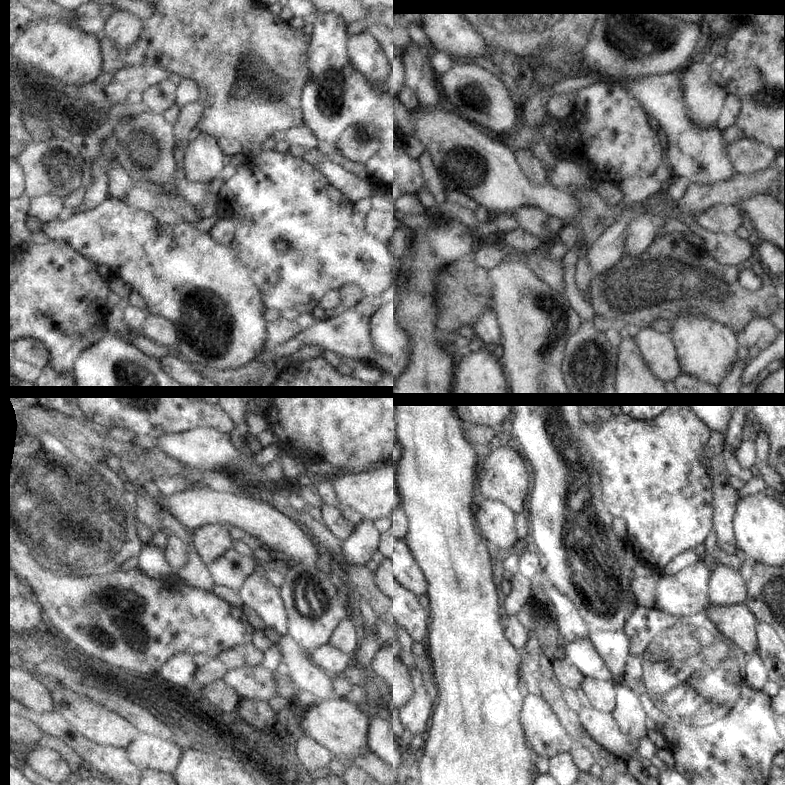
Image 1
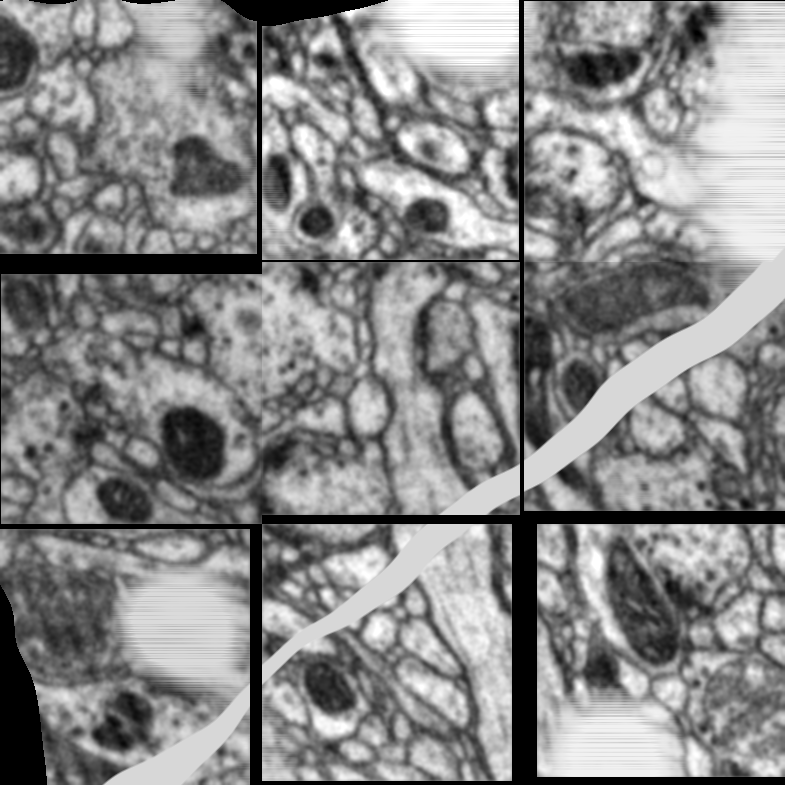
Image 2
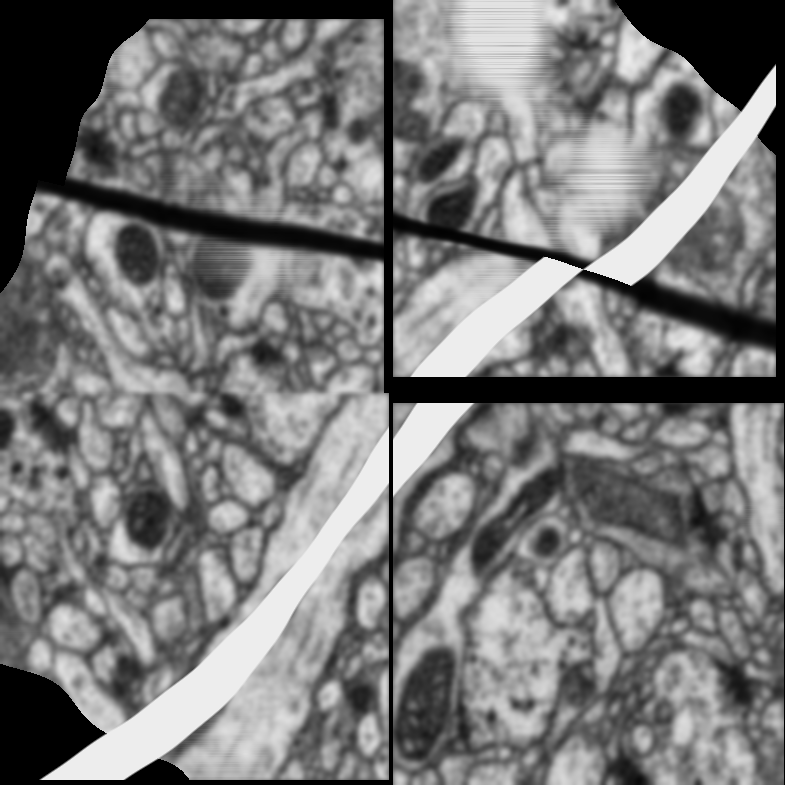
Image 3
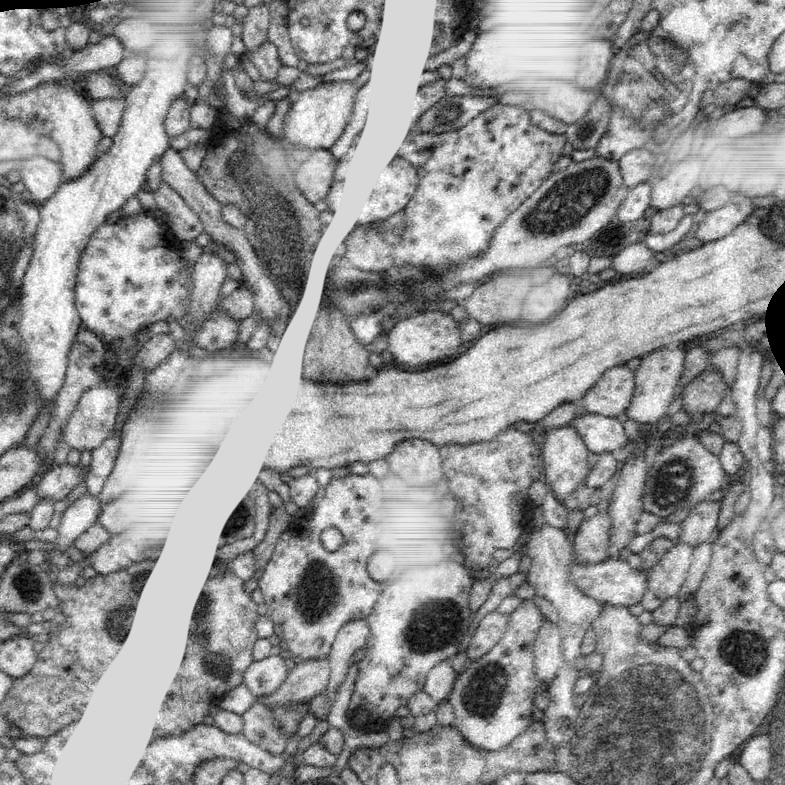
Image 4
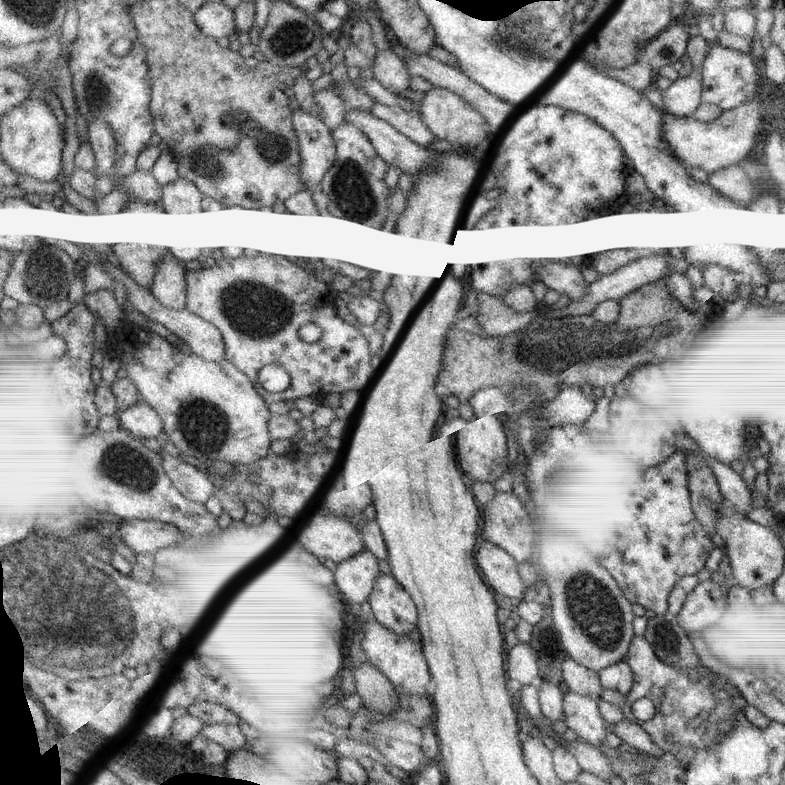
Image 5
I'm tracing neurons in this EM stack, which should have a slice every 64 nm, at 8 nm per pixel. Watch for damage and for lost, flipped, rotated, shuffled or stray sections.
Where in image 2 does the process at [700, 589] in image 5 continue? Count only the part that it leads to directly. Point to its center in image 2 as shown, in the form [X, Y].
[738, 626]

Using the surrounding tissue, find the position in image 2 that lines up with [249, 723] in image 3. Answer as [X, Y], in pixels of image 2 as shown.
[545, 769]

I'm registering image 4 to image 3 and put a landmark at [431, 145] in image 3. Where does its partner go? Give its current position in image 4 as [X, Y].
[149, 561]

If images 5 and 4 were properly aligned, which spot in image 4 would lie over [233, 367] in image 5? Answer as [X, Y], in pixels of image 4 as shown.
[376, 604]

